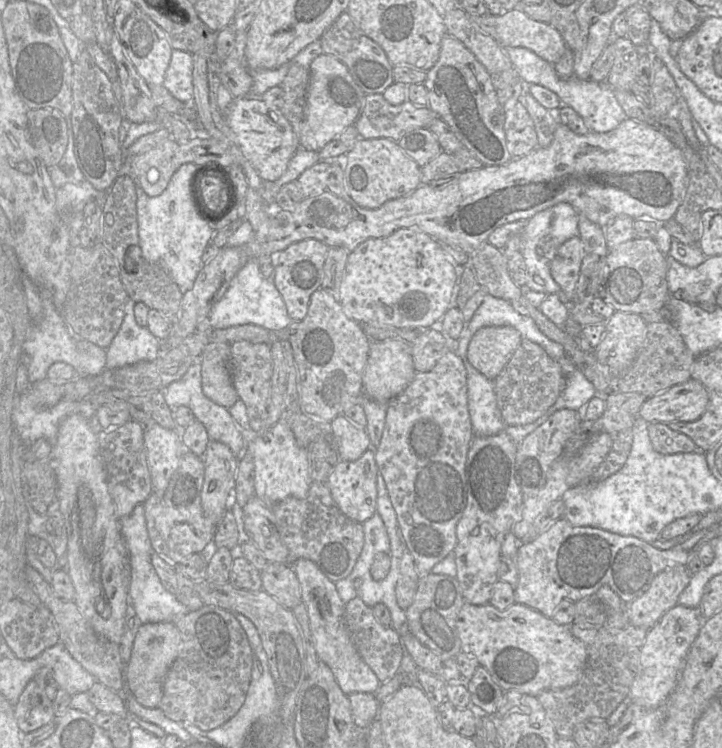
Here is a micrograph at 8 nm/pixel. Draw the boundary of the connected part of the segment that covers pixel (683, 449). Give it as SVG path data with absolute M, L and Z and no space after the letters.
M650 423L648 432L654 450L660 454L692 453L697 450L689 436L674 431L666 423Z

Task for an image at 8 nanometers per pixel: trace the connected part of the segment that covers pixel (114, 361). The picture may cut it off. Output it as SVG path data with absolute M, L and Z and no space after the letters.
M128 298L121 327L106 349L106 370L133 365L140 361L153 361L159 356L160 340L147 327L137 324L135 302Z

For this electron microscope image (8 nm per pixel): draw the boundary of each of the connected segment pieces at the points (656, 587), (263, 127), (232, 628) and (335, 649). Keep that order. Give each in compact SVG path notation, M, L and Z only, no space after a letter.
M683 565L667 568L657 574L641 596L625 603L629 624L649 631L668 610L678 604L678 598L692 575Z
M246 96L233 100L226 122L241 152L265 183L277 181L286 172L300 141L280 109L267 105L261 97Z
M204 605L199 610L190 611L189 613L184 614L178 617L177 619L173 619L172 623L179 629L182 636L183 645L182 651L169 668L163 680L163 695L158 708L163 711L165 716L167 716L169 719L173 721L188 722L205 731L215 729L227 722L230 718L232 718L239 711L239 709L245 702L251 681L253 666L252 649L250 647L247 634L232 612L224 610L217 606Z
M301 558L292 561L290 565L300 583L301 601L307 608L319 661L331 669L339 687L347 696L356 692L375 694L381 682L363 661L352 642L345 621L345 605L335 584L310 560Z

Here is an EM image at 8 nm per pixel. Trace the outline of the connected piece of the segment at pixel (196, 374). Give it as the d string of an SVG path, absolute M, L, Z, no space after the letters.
M202 355L192 363L187 372L179 380L172 382L163 389L161 393L172 412L181 405L189 407L196 419L205 426L211 441L218 441L227 445L237 458L246 451L246 441L242 433L235 426L235 420L233 419L229 409L211 401L203 393Z

